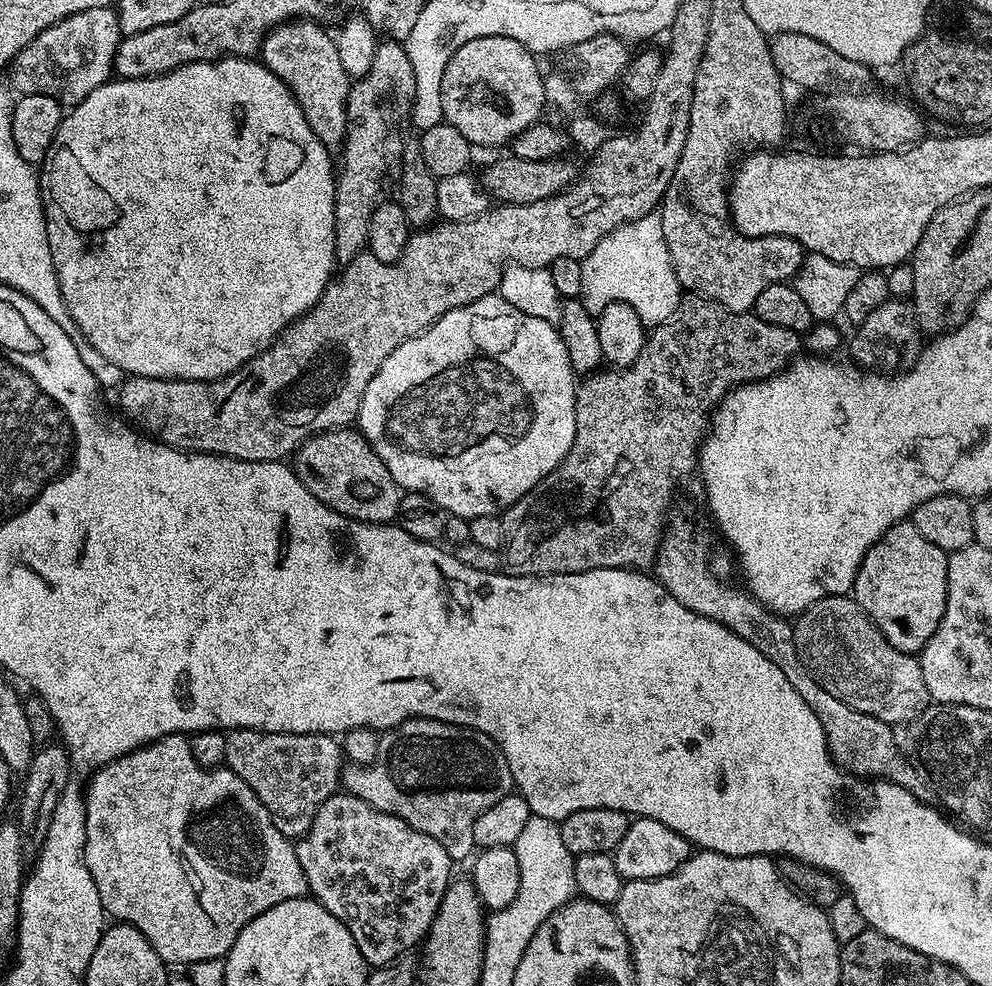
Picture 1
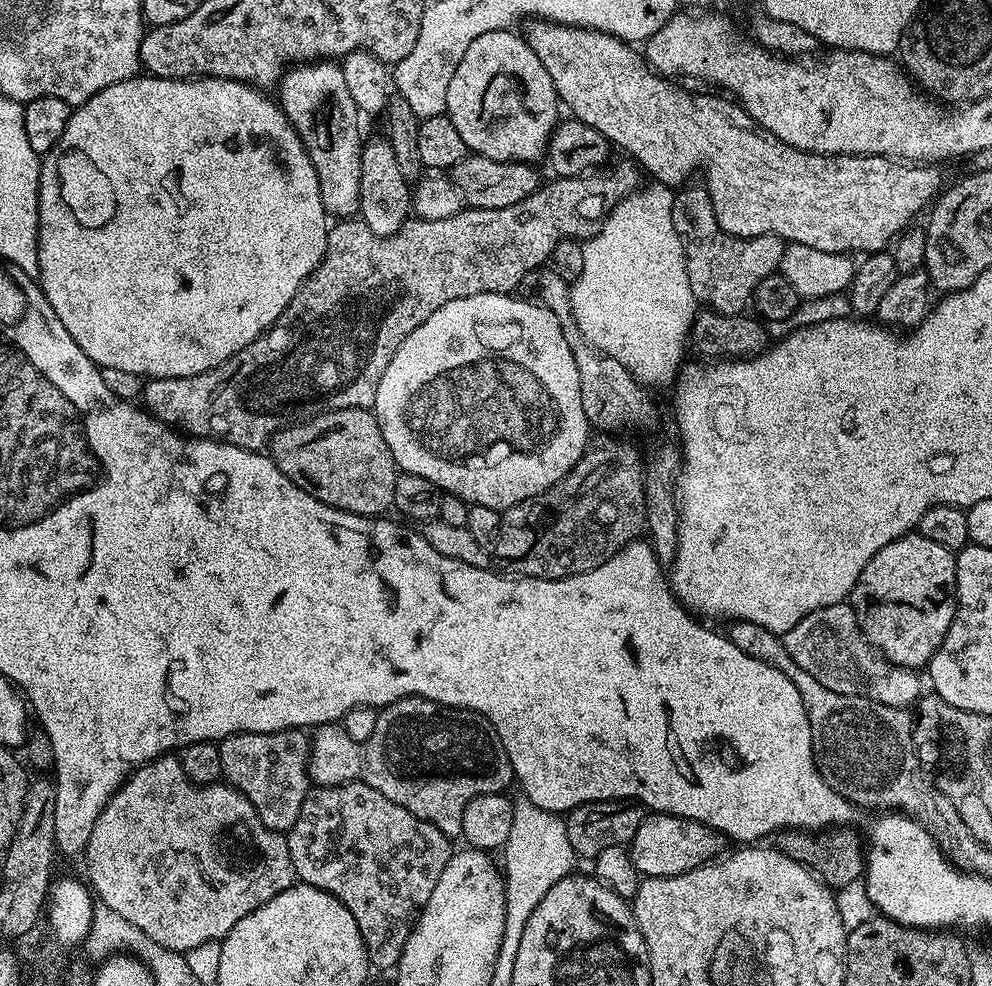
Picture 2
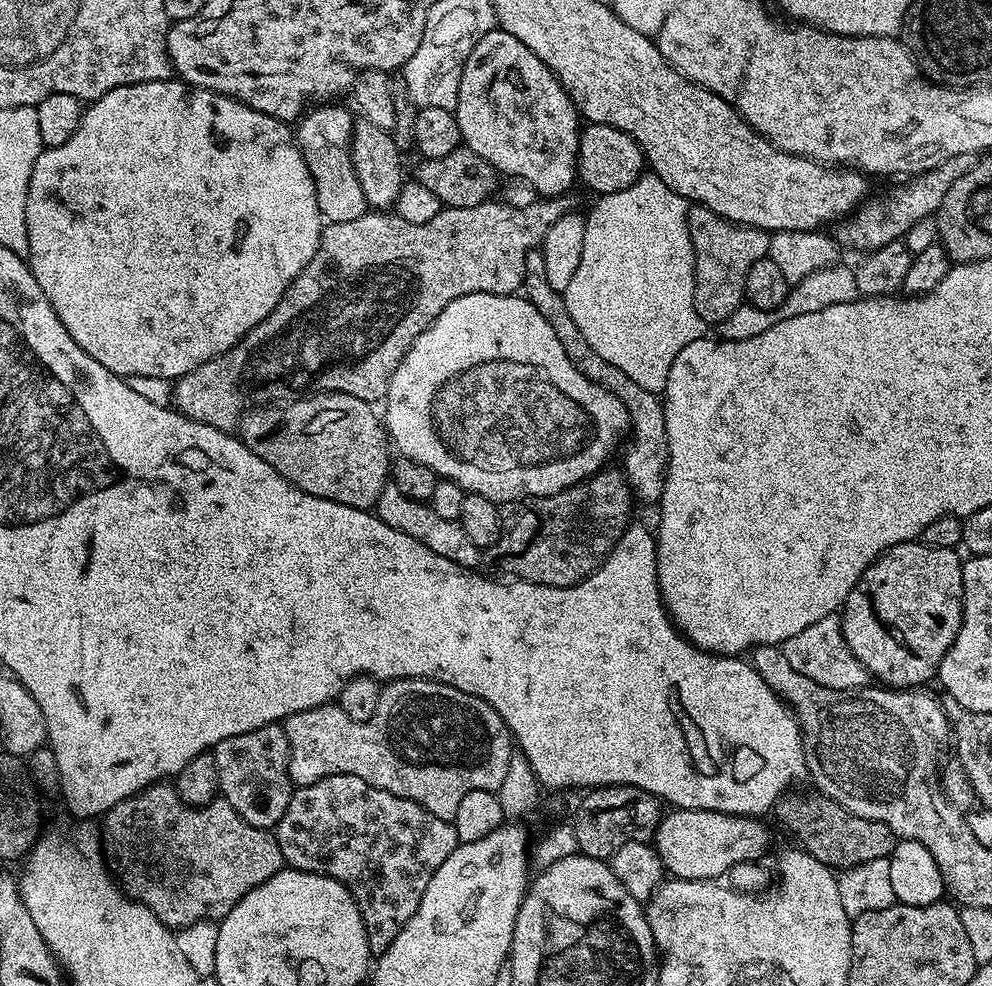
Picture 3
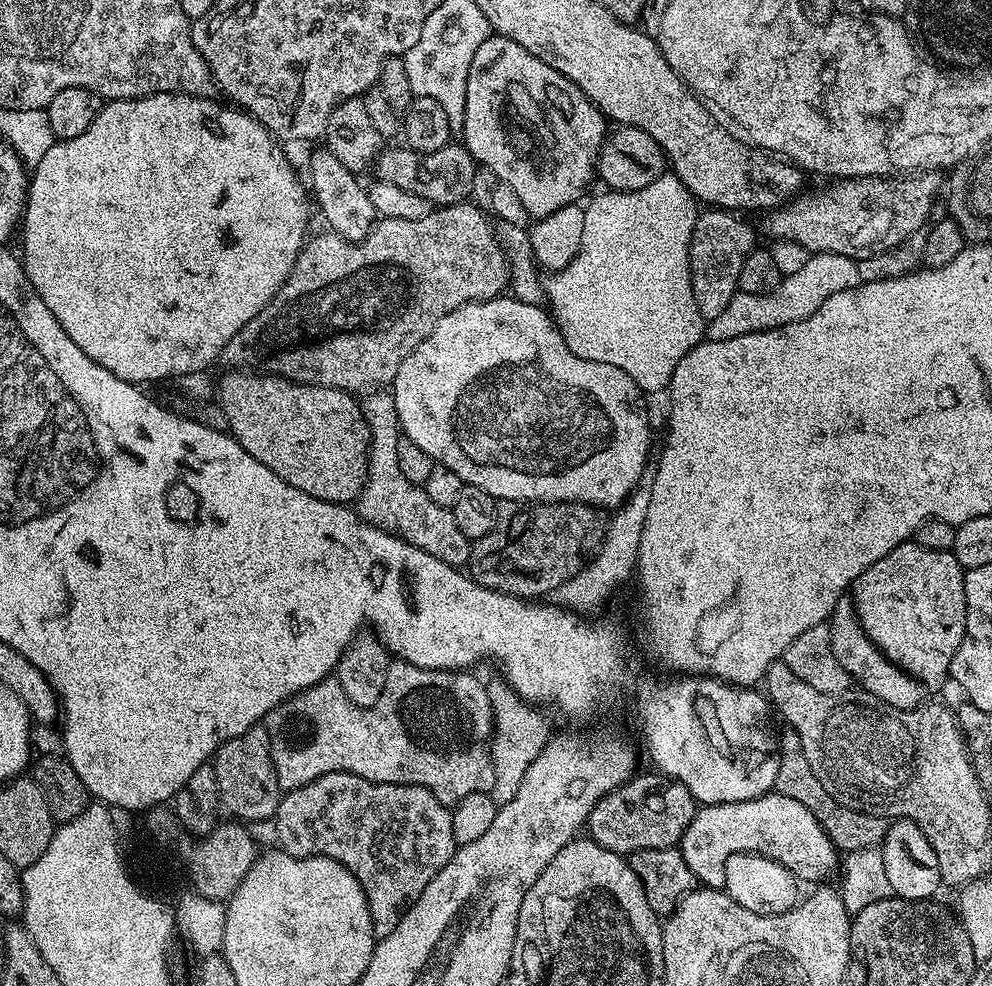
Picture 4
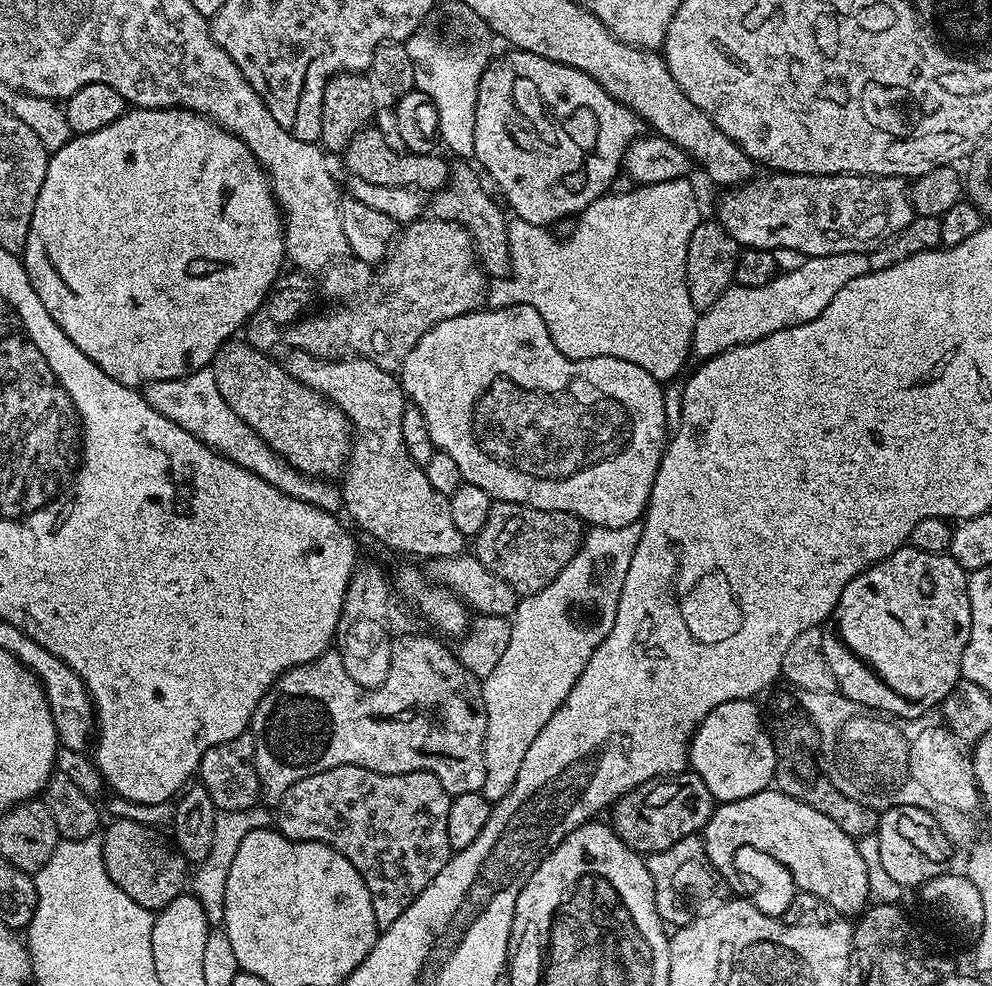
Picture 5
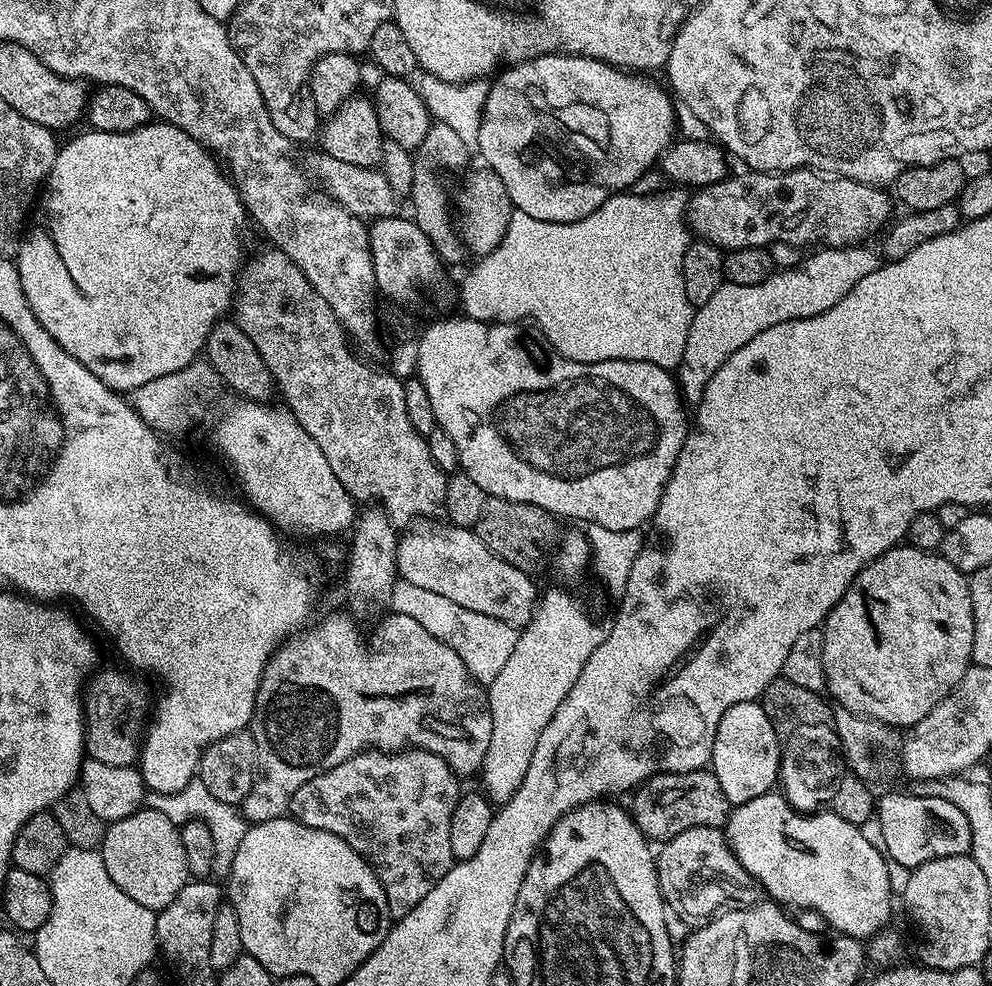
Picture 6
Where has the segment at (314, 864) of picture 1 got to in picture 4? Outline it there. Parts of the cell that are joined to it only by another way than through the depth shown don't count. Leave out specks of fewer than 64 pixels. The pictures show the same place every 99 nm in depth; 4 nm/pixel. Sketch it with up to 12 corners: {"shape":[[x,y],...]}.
{"shape":[[322,774],[277,845],[329,856],[390,934],[458,847],[430,790]]}

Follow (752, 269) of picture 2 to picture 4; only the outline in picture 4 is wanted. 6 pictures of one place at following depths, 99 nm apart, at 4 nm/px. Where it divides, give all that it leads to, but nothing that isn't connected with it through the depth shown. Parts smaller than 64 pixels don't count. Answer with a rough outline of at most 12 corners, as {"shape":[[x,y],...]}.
{"shape":[[728,210],[696,218],[688,261],[706,322],[736,296],[758,244]]}

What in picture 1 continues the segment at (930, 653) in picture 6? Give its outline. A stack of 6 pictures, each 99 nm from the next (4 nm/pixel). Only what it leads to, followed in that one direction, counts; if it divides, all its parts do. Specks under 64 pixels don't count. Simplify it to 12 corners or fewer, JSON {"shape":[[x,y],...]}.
{"shape":[[901,520],[864,555],[854,599],[896,648],[946,610],[948,557]]}

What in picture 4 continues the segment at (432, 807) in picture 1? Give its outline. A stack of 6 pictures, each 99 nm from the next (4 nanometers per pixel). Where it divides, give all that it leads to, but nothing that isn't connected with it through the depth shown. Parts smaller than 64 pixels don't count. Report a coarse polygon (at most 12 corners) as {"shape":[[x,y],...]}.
{"shape":[[393,659],[329,678],[262,721],[278,786],[331,772],[491,793],[485,681]]}

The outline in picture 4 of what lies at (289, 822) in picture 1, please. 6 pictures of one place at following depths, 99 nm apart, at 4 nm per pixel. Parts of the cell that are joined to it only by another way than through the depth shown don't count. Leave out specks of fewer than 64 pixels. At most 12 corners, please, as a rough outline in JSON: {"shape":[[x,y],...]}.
{"shape":[[270,734],[230,738],[210,763],[225,813],[275,817]]}

